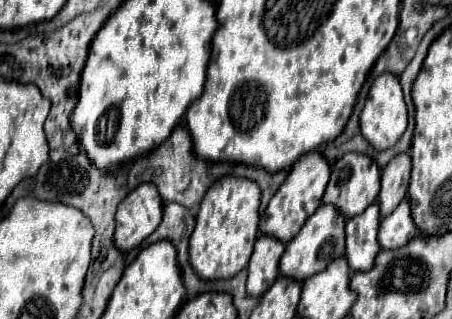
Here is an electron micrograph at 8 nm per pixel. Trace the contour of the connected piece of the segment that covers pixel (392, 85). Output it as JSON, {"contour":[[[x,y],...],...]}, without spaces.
{"contour":[[[381,74],[371,84],[369,98],[367,98],[365,106],[363,106],[359,124],[361,124],[363,138],[375,150],[387,150],[387,148],[391,148],[391,146],[395,146],[399,142],[399,138],[403,136],[403,132],[407,128],[407,106],[405,106],[405,100],[403,100],[399,78],[395,74]]]}

